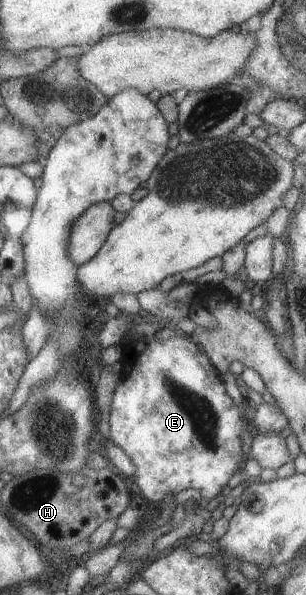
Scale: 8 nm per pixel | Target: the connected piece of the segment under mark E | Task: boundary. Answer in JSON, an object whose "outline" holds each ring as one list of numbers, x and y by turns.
{"outline":[[153,335,140,336,131,340,132,352,126,355,122,360,121,378,117,381,116,387,112,393,112,398,109,405,109,437,112,442,120,447,122,451,129,457,131,463,135,467,134,474,129,478,130,482,136,485,142,496,149,502,162,501,162,498,167,493,177,494,179,491,184,491,188,487,198,489,201,493,201,498,211,500,220,493,220,490,228,483,228,479,234,473,241,472,245,464,242,461,242,441,240,441,240,433,242,429,252,430,251,424,243,418,243,412,238,410,238,407,232,403,232,399,228,397,224,389,224,383,219,372,212,366,208,357,198,348,198,346,187,336,177,336,165,340,157,340]]}

